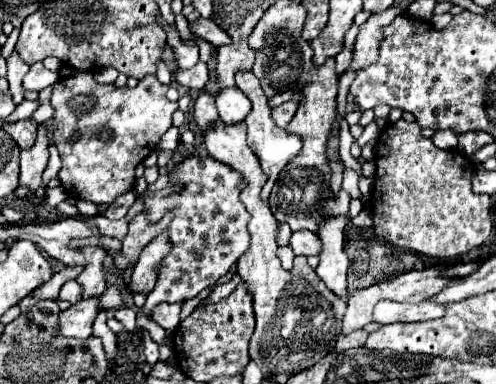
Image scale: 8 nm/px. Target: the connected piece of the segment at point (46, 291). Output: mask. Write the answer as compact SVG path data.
M82 265L66 267L66 269L58 271L58 273L56 273L50 281L42 283L36 291L32 291L32 295L28 295L28 297L24 297L24 301L20 301L22 311L28 311L28 307L30 307L32 303L40 301L40 299L58 299L58 291L60 291L60 287L62 287L66 281L76 279L82 271L84 271L84 267L82 267Z

